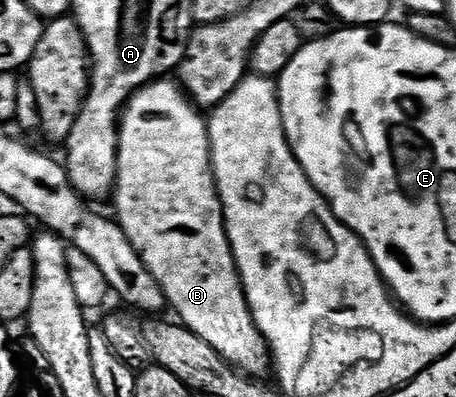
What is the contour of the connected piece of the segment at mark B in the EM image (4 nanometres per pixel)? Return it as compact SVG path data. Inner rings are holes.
M156 81L148 83L131 96L126 107L121 112L121 122L119 124L119 160L117 161L117 177L115 178L115 189L113 192L113 200L115 199L114 218L117 220L119 228L125 233L125 237L129 237L129 241L133 245L133 249L137 249L137 253L141 257L141 261L145 261L145 265L149 269L149 273L153 273L153 277L157 281L157 285L161 285L161 289L167 297L167 304L170 310L175 310L178 322L184 327L190 329L194 335L201 337L201 341L209 341L209 345L213 345L213 349L217 349L217 353L221 353L221 357L225 361L229 361L243 374L252 377L263 377L263 374L270 372L273 367L271 357L271 349L267 342L267 338L260 333L258 325L255 323L253 313L247 304L247 294L243 288L243 282L239 276L239 267L235 263L235 254L231 251L231 241L227 237L227 224L223 221L223 206L219 200L219 191L215 187L215 170L211 168L211 142L207 136L208 120L201 116L200 108L196 107L187 97L187 92L183 90L178 82L172 81Z

